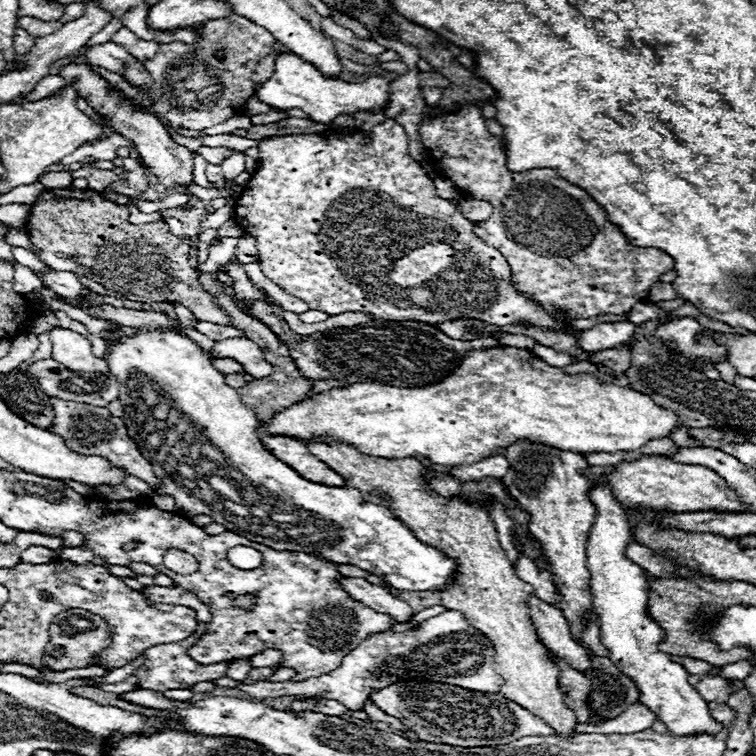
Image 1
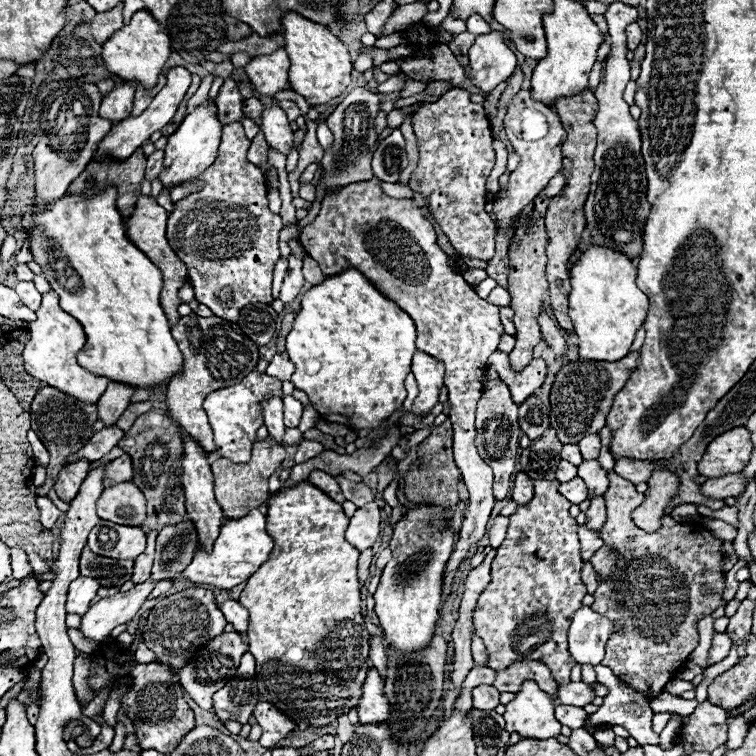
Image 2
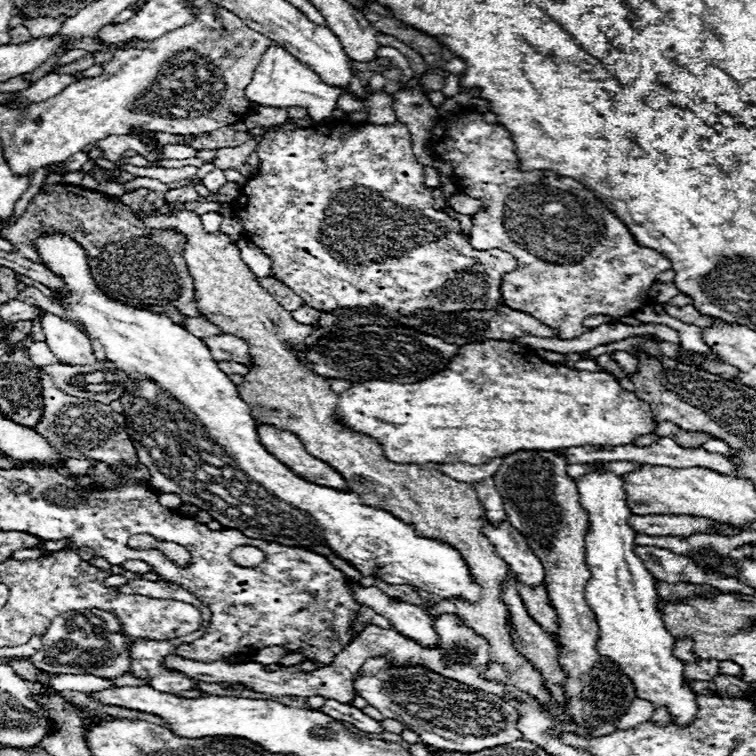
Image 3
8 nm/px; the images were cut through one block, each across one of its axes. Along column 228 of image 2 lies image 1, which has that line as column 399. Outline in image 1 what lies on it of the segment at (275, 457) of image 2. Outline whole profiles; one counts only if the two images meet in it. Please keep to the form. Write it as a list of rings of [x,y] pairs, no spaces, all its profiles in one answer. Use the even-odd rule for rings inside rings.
[[[312,440],[306,442],[306,446],[310,454],[336,470],[346,480],[346,486],[356,486],[366,502],[388,506],[388,510],[392,510],[396,518],[416,534],[416,538],[444,550],[444,554],[452,554],[452,558],[460,562],[460,574],[456,576],[454,586],[440,592],[440,604],[448,610],[462,612],[470,626],[476,626],[476,630],[490,638],[496,652],[494,670],[506,680],[500,694],[542,718],[558,736],[572,736],[572,728],[578,720],[562,702],[558,668],[548,662],[544,646],[536,642],[536,628],[526,608],[528,594],[534,594],[534,590],[516,576],[508,556],[500,548],[486,506],[464,502],[456,496],[444,498],[436,494],[426,480],[426,466],[416,458],[388,460],[368,456],[344,440],[334,440],[332,444]]]

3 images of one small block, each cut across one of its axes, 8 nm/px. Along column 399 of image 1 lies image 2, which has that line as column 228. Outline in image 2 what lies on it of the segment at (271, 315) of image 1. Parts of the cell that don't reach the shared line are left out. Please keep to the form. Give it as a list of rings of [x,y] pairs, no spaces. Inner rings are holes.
[[[194,312],[182,316],[178,324],[172,326],[172,336],[182,350],[184,362],[182,372],[168,382],[166,404],[170,418],[176,420],[206,452],[214,452],[216,446],[212,440],[212,428],[208,424],[208,416],[202,408],[202,402],[208,392],[232,386],[252,370],[256,370],[258,346],[246,334],[242,334],[242,330],[234,322],[222,320],[218,316],[202,318]]]

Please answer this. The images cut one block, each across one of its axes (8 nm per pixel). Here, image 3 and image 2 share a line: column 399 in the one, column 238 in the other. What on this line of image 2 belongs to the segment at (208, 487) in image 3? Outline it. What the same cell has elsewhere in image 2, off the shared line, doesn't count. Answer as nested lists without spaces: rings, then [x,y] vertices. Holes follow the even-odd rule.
[[[252,510],[244,518],[226,520],[220,528],[220,536],[216,538],[212,552],[206,552],[202,546],[198,546],[188,568],[184,572],[180,572],[174,580],[212,584],[216,588],[230,590],[230,588],[246,582],[268,560],[272,546],[274,546],[272,538],[266,534],[266,516],[258,510]]]

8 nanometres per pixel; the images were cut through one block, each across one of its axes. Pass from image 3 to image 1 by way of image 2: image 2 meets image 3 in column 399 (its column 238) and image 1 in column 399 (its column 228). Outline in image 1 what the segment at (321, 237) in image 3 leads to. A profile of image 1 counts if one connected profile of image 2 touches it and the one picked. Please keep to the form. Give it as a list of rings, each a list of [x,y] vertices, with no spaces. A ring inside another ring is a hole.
[[[386,120],[372,128],[368,134],[370,142],[366,142],[366,134],[362,132],[350,132],[340,134],[336,130],[326,130],[318,134],[292,134],[292,136],[272,136],[264,138],[258,144],[260,152],[260,168],[250,178],[250,182],[244,186],[240,198],[234,202],[236,220],[242,226],[246,234],[256,238],[256,248],[260,252],[262,272],[276,282],[280,288],[288,290],[290,294],[296,294],[296,298],[308,302],[312,310],[326,312],[330,316],[344,314],[344,312],[366,312],[374,314],[382,320],[418,320],[418,322],[444,322],[444,320],[456,320],[456,318],[476,318],[488,324],[506,326],[512,322],[540,322],[540,326],[548,326],[554,330],[566,330],[566,326],[560,326],[554,318],[548,318],[544,310],[538,310],[538,306],[528,300],[524,294],[516,294],[512,290],[512,270],[508,260],[490,246],[484,246],[476,234],[472,234],[472,222],[466,220],[458,206],[452,200],[440,200],[434,196],[434,184],[426,176],[424,168],[410,156],[408,152],[408,136],[404,126],[400,126],[394,120]]]

